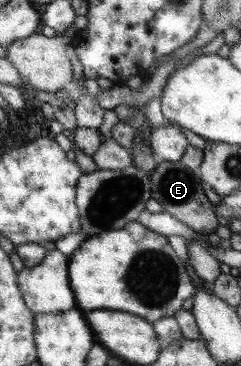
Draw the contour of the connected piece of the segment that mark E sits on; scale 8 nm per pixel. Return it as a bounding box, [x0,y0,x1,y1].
[149,161,218,235]

